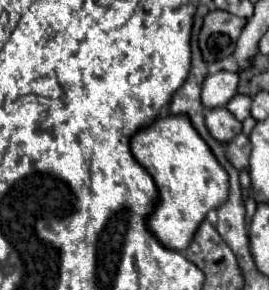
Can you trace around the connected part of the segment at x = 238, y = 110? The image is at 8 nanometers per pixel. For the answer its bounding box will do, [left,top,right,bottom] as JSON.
[225,95,251,121]

